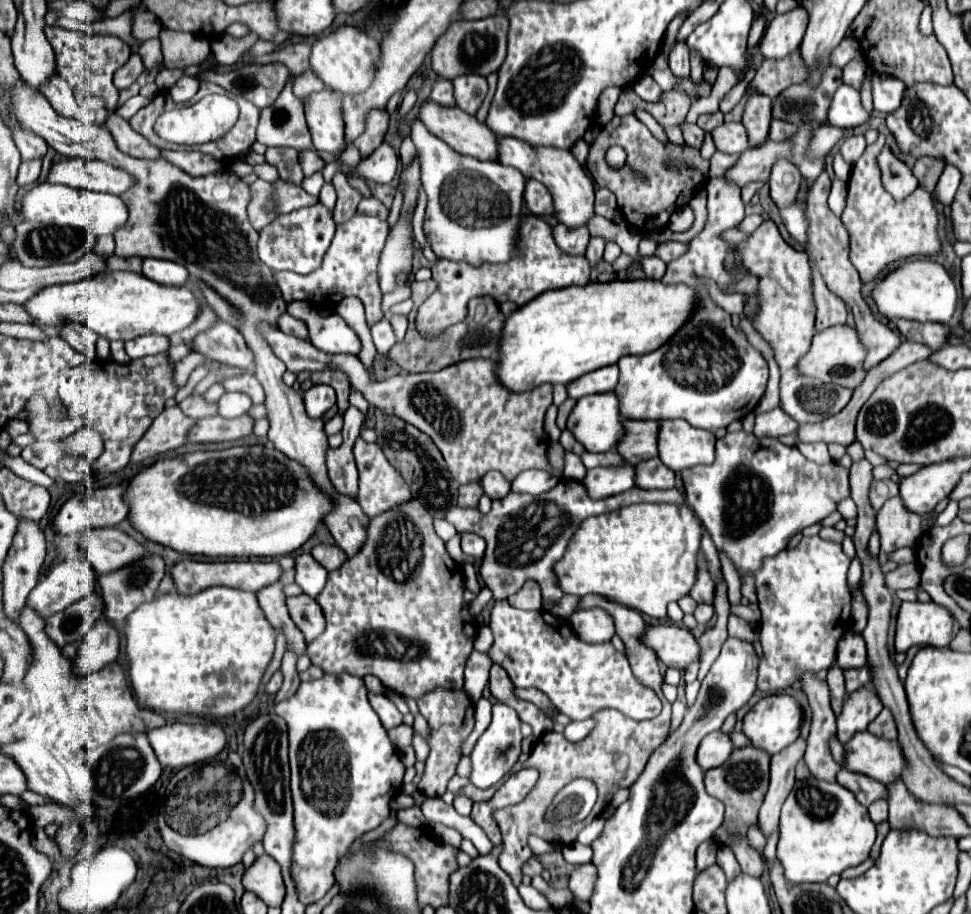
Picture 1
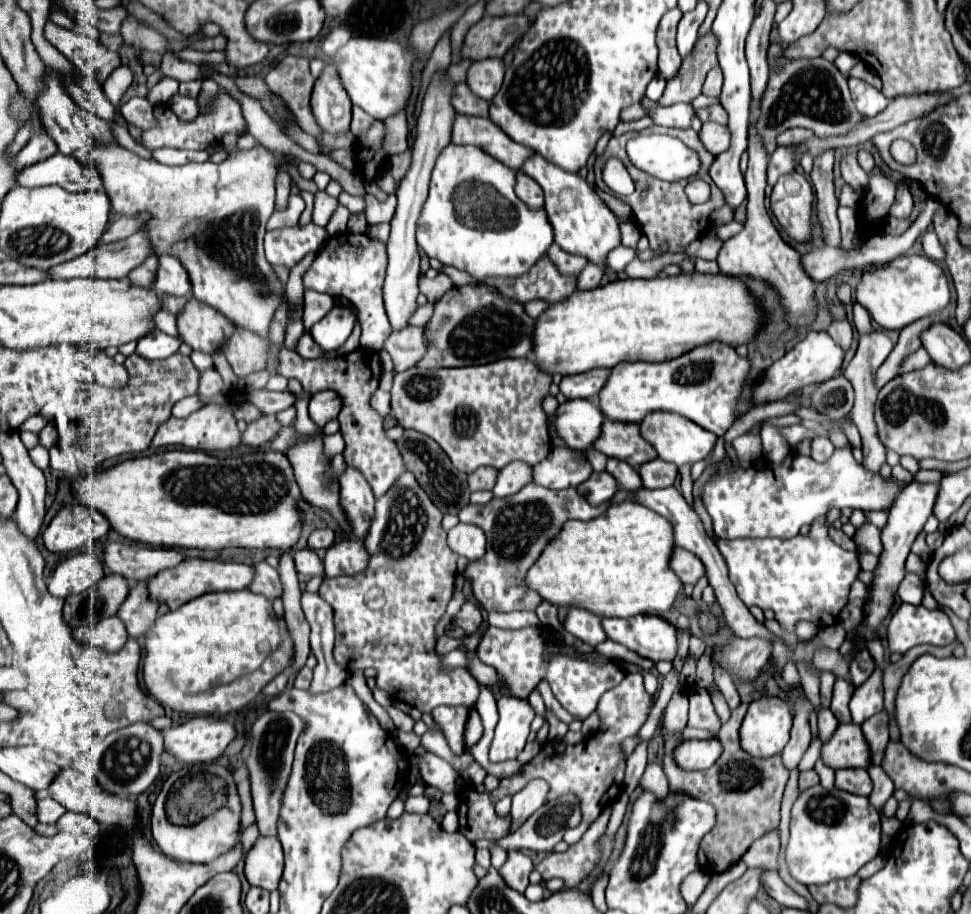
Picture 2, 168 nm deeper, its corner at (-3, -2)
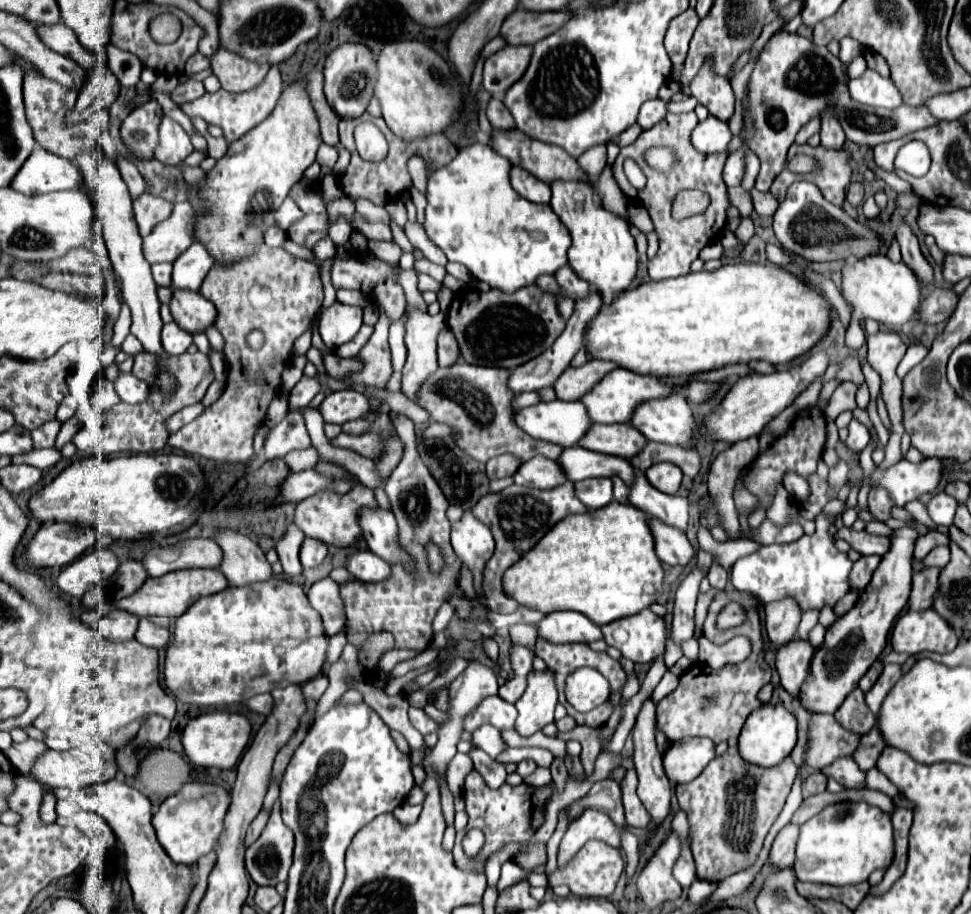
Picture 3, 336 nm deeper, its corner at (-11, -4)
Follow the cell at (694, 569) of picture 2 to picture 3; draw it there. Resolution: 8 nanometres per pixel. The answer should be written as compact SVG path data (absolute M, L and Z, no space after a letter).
M650 517L648 519L648 527L652 529L654 535L654 549L660 561L664 561L666 565L680 565L686 567L688 561L694 557L694 549L690 545L690 541L686 539L686 533L682 533L680 529L674 529L670 525L664 525L662 521Z

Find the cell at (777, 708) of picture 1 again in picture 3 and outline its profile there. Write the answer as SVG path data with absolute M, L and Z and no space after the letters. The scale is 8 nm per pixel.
M762 705L760 709L756 709L744 723L744 729L738 737L740 757L744 757L744 761L748 761L752 765L760 765L760 767L778 765L780 761L784 761L784 757L790 755L794 745L796 745L796 719L782 705Z

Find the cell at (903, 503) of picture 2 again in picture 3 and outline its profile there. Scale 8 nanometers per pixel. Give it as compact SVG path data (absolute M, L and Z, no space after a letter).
M912 527L894 531L892 547L882 557L882 563L876 569L872 583L868 583L864 593L858 597L856 605L846 615L838 617L830 627L826 627L824 643L814 651L808 681L804 681L804 693L800 693L798 697L804 709L812 713L834 713L848 697L848 693L856 689L860 677L868 671L868 667L878 659L878 655L886 647L888 631L898 613L908 603L912 585L912 553L916 537L918 533Z

